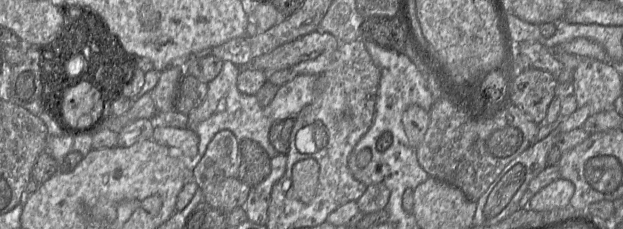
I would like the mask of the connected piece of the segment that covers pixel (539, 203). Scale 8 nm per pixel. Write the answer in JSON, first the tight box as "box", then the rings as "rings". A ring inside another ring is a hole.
{"box":[529,177,574,211],"rings":[[[561,177],[536,193],[529,201],[529,208],[535,211],[563,208],[570,204],[574,192],[574,184]]]}

